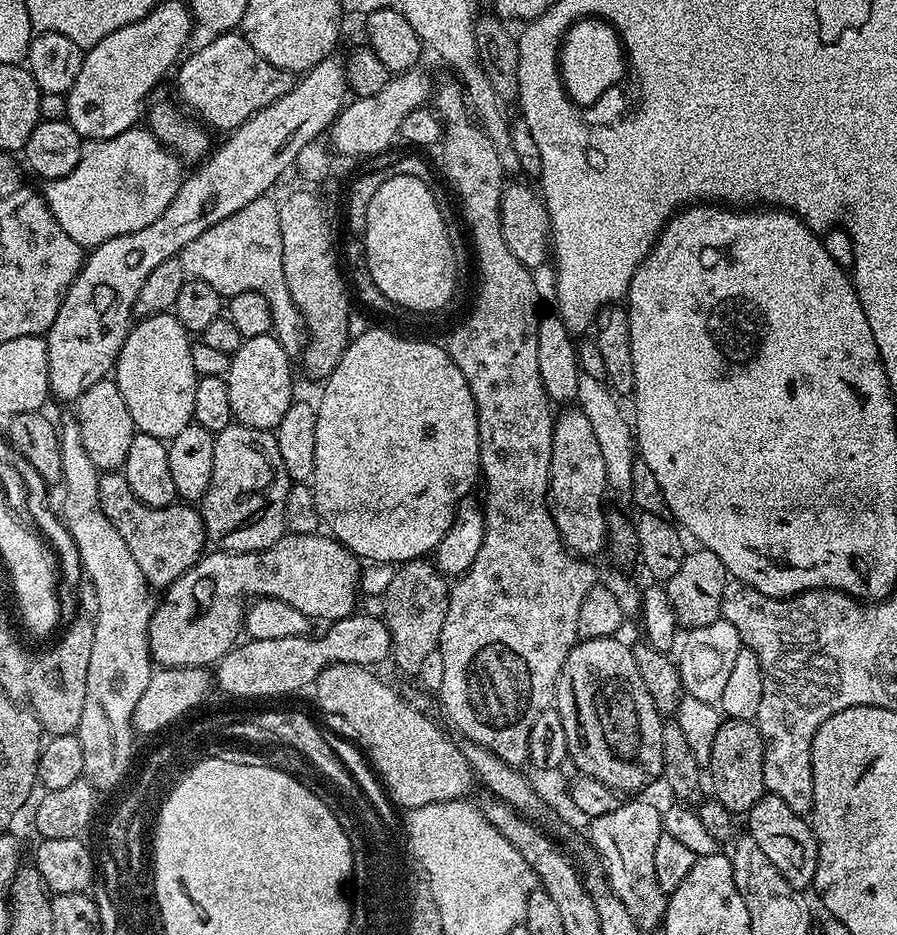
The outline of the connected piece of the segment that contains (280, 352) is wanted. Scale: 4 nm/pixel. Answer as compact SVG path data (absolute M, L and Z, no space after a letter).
M269 334L241 339L240 349L231 355L227 381L230 390L230 410L235 423L251 428L274 430L282 422L282 414L294 402L292 396L292 364L286 350Z

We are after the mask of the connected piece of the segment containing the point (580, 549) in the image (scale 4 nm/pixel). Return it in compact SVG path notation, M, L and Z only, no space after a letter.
M566 408L553 419L549 503L565 547L582 558L598 553L608 536L608 516L602 512L607 491L603 455L591 423L579 408Z

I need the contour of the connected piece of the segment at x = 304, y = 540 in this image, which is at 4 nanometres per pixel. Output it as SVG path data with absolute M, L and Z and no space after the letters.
M288 532L274 546L263 552L226 552L212 550L201 555L193 568L188 568L173 584L168 585L164 596L152 609L148 645L153 661L160 668L203 668L215 665L228 651L236 647L244 623L244 613L250 597L269 596L294 606L312 622L341 620L357 611L356 591L360 588L361 561L335 536L311 532Z

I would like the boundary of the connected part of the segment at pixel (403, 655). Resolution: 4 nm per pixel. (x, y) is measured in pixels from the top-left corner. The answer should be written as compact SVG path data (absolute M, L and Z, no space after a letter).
M421 558L408 560L395 569L392 581L384 588L384 612L382 619L384 625L390 630L392 650L391 663L396 663L404 672L419 673L422 666L422 658L426 654L437 651L440 647L440 635L442 634L442 622L446 622L446 610L448 609L448 593L450 591L449 577L439 572L431 559Z

